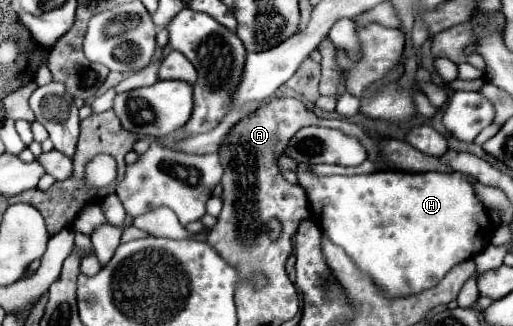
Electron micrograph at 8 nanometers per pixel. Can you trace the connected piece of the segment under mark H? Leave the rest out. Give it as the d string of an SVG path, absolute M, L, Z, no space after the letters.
M306 164L296 168L298 184L306 190L314 218L322 234L336 246L344 248L348 258L372 278L386 298L420 294L420 290L434 288L458 263L481 252L494 234L490 214L478 198L474 186L476 178L468 174L412 174L400 170L378 170L364 176L312 176Z

